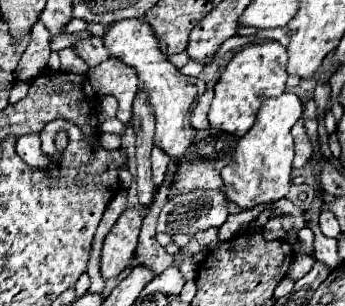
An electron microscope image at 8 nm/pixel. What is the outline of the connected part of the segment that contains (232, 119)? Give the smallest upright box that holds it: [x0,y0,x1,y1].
[208,41,286,137]

